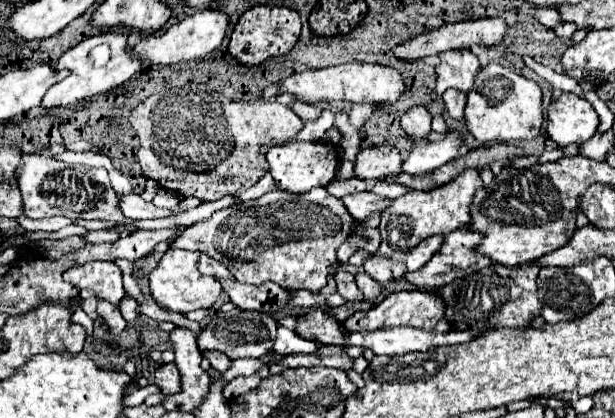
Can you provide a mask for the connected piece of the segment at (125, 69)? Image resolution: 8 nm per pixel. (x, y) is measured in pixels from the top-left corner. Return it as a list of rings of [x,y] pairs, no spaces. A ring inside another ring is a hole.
[[[103,32],[91,38],[81,40],[77,46],[69,48],[57,64],[57,70],[69,68],[71,74],[53,84],[49,88],[49,92],[43,98],[43,106],[45,108],[53,108],[53,106],[73,106],[79,100],[87,100],[91,96],[97,94],[105,94],[117,86],[121,86],[123,82],[127,82],[135,72],[141,70],[143,62],[141,58],[137,58],[135,54],[129,54],[127,50],[127,36],[125,34],[115,34],[115,32]]]

